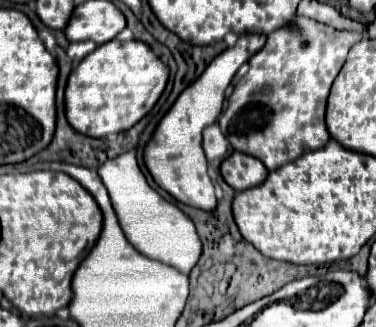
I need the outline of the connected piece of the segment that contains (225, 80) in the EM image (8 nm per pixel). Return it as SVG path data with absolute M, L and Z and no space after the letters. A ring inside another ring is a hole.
M240 35L234 47L228 47L222 51L214 61L206 67L206 71L198 77L196 83L188 85L174 105L168 109L168 113L160 119L156 131L152 133L150 141L144 147L144 163L152 175L152 179L170 193L176 201L200 207L200 209L214 209L216 207L216 195L214 185L208 177L208 163L202 149L202 131L212 125L220 111L224 101L224 91L230 85L232 77L240 69L242 63L246 63L256 51L260 51L266 43L264 35Z

